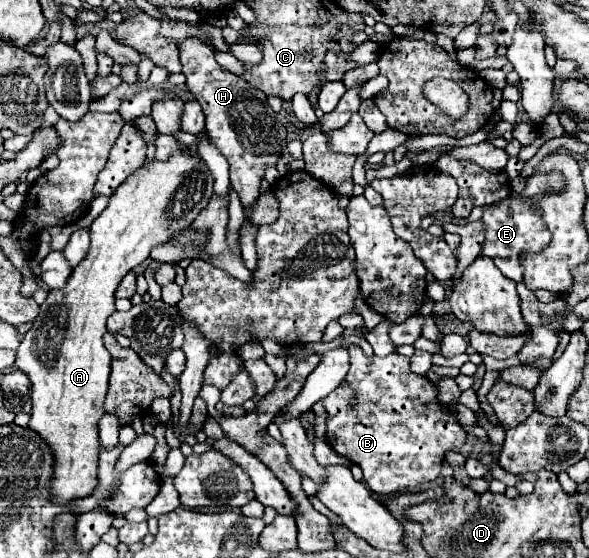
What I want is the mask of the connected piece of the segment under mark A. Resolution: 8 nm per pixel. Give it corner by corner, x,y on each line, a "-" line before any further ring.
177,149
167,161
149,161
137,169
121,187
109,197
109,205
91,225
91,247
85,259
73,269
63,289
49,291
49,297
41,305
31,331
25,333
17,349
17,367
31,379
31,421
29,429
45,439
49,445
55,465
49,499
57,505
67,505
73,499
93,495
97,487
97,457
99,457
99,421
105,413
103,401
107,395
107,381
111,369
111,355
103,345
105,321
115,311
115,289
121,279
137,265
149,259
149,251
155,245
167,243
173,233
189,227
199,211
209,203
213,195
213,175
199,155
185,149

